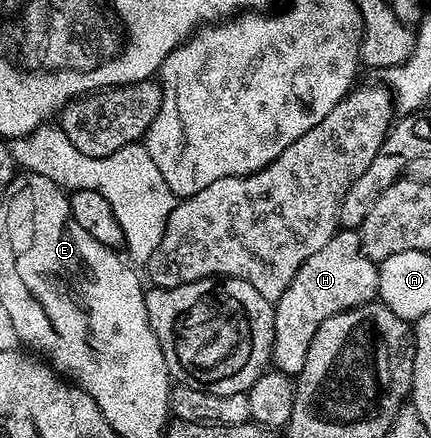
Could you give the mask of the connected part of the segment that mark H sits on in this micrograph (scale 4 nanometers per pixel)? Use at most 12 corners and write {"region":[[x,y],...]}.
{"region":[[356,230],[311,253],[273,308],[272,366],[295,377],[335,313],[378,298]]}

